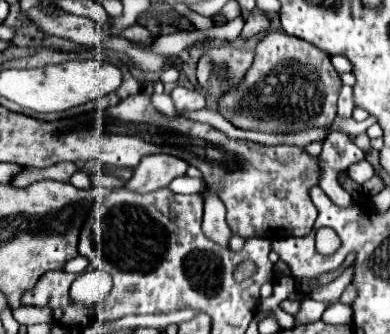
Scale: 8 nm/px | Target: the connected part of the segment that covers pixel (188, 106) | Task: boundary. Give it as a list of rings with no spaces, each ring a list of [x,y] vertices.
[[[176,87],[172,93],[170,93],[172,101],[174,101],[174,107],[180,109],[180,111],[198,111],[206,105],[206,99],[204,95],[196,93],[196,91],[190,91],[186,87]]]

